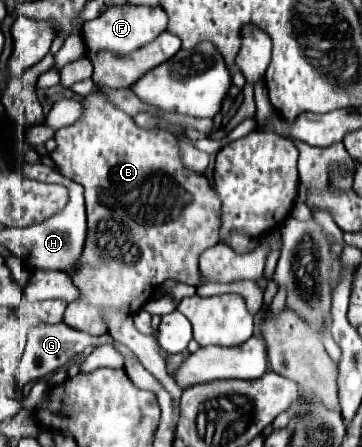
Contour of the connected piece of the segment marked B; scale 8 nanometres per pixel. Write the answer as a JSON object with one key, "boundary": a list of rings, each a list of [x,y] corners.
{"boundary":[[[165,31],[147,47],[141,47],[127,57],[115,57],[111,53],[91,55],[89,59],[95,67],[93,81],[97,87],[81,99],[83,115],[73,125],[61,127],[55,133],[57,149],[51,153],[51,159],[57,163],[61,175],[83,185],[89,225],[79,275],[75,277],[75,285],[81,289],[83,297],[67,307],[63,321],[77,331],[87,331],[89,335],[101,335],[107,331],[105,323],[99,319],[101,307],[117,307],[135,315],[151,299],[157,285],[167,279],[195,287],[201,285],[203,277],[199,273],[197,257],[209,245],[215,245],[219,235],[219,197],[205,175],[191,173],[181,165],[175,135],[168,130],[167,137],[165,129],[149,131],[135,125],[135,121],[125,111],[117,109],[101,91],[103,87],[129,89],[143,77],[143,73],[171,59],[177,53],[177,43],[177,35]]]}

